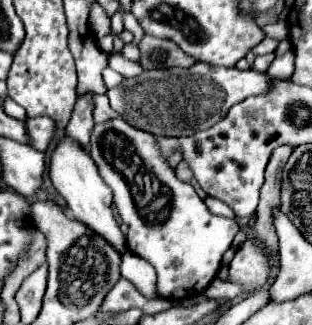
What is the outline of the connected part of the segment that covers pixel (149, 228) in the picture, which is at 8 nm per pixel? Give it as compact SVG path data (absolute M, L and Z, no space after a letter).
M114 118L102 124L94 124L94 132L90 134L90 156L94 158L102 180L112 188L114 206L124 224L128 224L126 246L130 252L148 260L158 274L156 292L160 298L168 300L184 300L204 292L204 288L218 274L224 252L230 248L234 236L240 232L236 220L212 216L204 202L198 198L196 190L190 184L184 184L176 178L174 170L168 168L164 154L154 144L156 136L132 128L122 118Z

